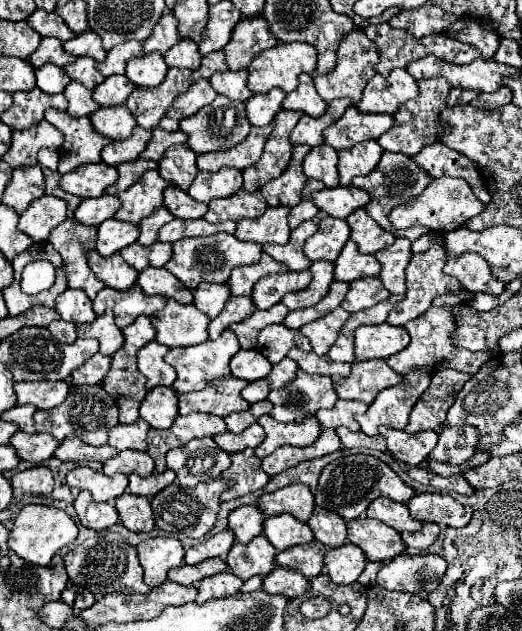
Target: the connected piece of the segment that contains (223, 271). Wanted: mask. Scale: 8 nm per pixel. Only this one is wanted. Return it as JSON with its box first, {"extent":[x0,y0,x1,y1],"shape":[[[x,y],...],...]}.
{"extent":[165,234,261,290],"shape":[[[213,234],[207,238],[183,238],[173,242],[173,258],[165,268],[177,276],[189,290],[195,290],[201,282],[227,282],[233,268],[251,266],[259,262],[261,246],[253,242],[241,242],[231,234]]]}

